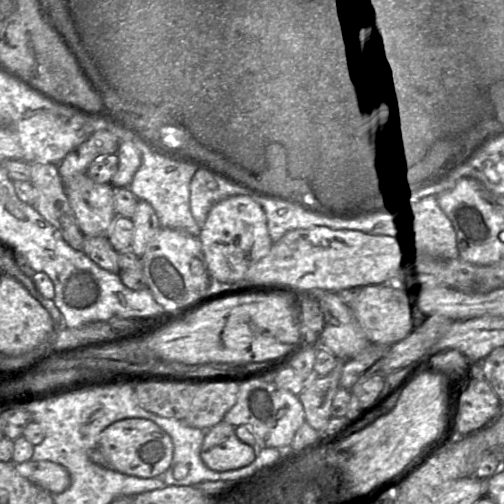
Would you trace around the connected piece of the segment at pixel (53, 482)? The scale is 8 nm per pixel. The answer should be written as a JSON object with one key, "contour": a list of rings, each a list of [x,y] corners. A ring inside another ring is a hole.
{"contour":[[[27,461],[15,464],[17,472],[51,494],[67,490],[71,484],[68,470],[51,461]]]}

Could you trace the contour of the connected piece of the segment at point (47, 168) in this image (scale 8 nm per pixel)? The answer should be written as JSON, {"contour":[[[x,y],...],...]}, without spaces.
{"contour":[[[31,163],[30,182],[38,192],[33,207],[58,229],[67,244],[75,250],[83,251],[84,235],[70,206],[58,165]]]}

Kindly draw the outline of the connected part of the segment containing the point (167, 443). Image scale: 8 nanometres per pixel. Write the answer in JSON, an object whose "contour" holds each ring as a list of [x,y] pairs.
{"contour":[[[126,418],[112,423],[99,437],[97,447],[110,468],[138,478],[155,478],[165,473],[172,462],[173,443],[170,436],[148,419]]]}

